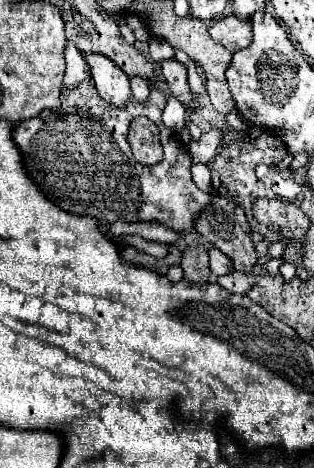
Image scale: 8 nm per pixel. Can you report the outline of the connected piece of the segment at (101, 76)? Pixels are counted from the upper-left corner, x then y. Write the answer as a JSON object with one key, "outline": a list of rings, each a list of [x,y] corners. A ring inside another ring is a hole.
{"outline":[[[87,54],[87,62],[99,96],[111,106],[117,106],[117,108],[125,106],[131,96],[129,76],[123,74],[121,68],[111,60],[107,60],[105,56]]]}

